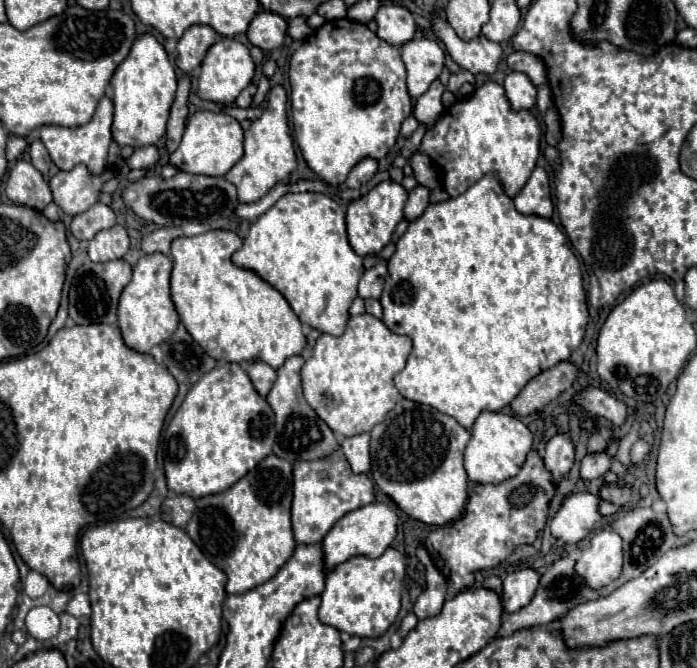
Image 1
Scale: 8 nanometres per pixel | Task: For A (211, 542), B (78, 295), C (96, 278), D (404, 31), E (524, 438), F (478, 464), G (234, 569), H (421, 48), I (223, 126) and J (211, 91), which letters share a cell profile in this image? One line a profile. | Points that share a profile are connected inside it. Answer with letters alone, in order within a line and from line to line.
A G
B C
D
E F
H
I
J

